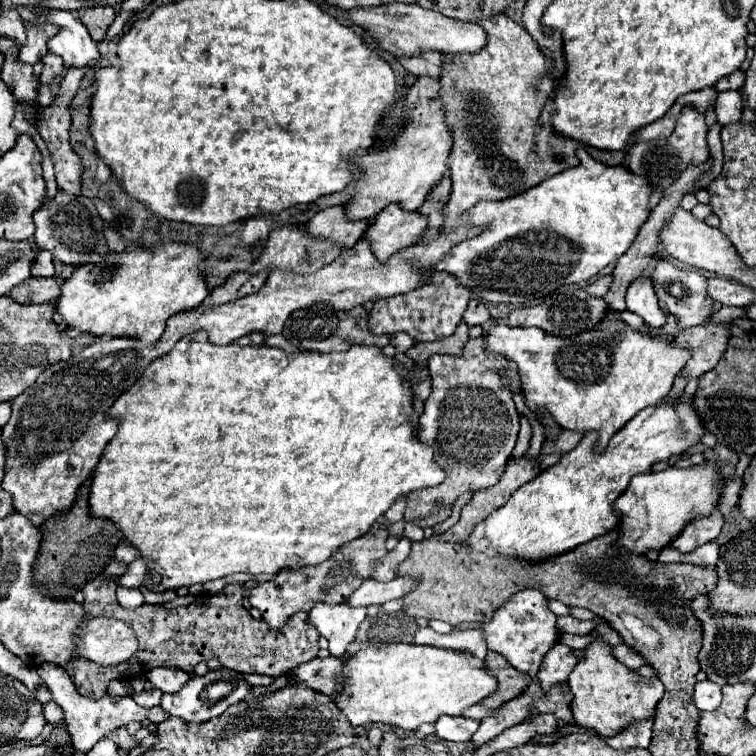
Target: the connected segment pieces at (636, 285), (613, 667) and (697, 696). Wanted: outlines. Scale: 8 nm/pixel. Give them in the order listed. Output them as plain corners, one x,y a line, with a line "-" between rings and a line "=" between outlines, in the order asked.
641,276
629,284
625,302
627,302
629,312
641,316
653,328
661,328
667,322
665,314
659,308
653,284
645,276
=
595,640
585,648
585,658
577,662
569,674
569,686
573,692
573,720
575,726
595,730
603,738
611,738
625,730
635,720
655,718
657,702
663,696
663,684
657,676
641,678
633,670
625,668
611,656
611,646
=
705,680
705,682
697,682
695,684
695,694
693,694
693,702
697,706
699,712
705,710
715,710
721,704
721,686

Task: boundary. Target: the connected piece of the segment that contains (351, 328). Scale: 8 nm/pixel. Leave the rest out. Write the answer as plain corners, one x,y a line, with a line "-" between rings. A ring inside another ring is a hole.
329,306
299,310
287,320
287,326
283,328
283,336
291,344
303,344
303,352
345,352
353,344
367,344
367,346
383,348
391,340
389,334
377,336
377,334
369,332
369,328
367,328
367,312
365,312
363,306
345,310
345,312
335,312

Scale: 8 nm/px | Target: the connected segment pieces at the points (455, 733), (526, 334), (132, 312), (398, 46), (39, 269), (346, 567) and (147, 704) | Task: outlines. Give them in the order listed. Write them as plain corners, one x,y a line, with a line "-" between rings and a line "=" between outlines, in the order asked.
441,716
435,722
435,736
449,742
469,742
475,730
479,728
479,720
463,718
463,716
=
619,318
603,320
595,330
559,338
539,328
509,328
493,324
485,348
517,364
525,404
535,416
549,412
563,430
597,432
595,452
605,450
609,438
637,412
661,402
691,352
651,336
643,336
=
161,244
153,248
135,248
123,254
111,252
103,264
99,266
79,266
71,278
61,284
61,294
53,302
55,312
61,314
63,324
69,328
93,334
93,336
115,336
115,338
137,338
143,344
151,344
159,340
165,330
165,322
169,316
179,312
195,310
205,296
209,296
209,286
205,276
199,272
199,264
203,254
189,244
=
381,4
373,8
355,8
347,10
345,18
361,26
363,30
369,30
377,46
395,56
413,56
413,54
423,54
425,50
451,52
451,54
479,52
487,42
487,34
479,24
445,18
441,12
425,10
417,4
=
38,250
31,267
31,274
34,277
52,277
55,268
53,268
53,256
49,251
=
361,536
351,544
339,548
331,558
327,558
317,566
311,566
299,574
289,574
287,570
281,570
273,580
257,584
255,588
249,590
249,604
261,612
263,620
271,628
281,628
295,612
309,612
317,602
329,602
329,604
345,602
347,600
345,596
349,596
351,590
355,590
363,580
369,578
373,562
383,558
385,554
387,554
385,540
=
151,688
151,690
143,690
143,692
139,692
139,694
133,694
133,700
135,700
139,706
143,706
143,708
153,708
153,706
157,706
157,704
161,702
161,696
163,696
161,690

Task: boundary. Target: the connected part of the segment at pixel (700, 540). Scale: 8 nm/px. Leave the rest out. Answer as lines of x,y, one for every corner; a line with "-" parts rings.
715,510
711,516
707,518
699,518
695,522
691,522
683,532
681,536
677,536
677,540
673,540
673,548
679,550
679,552
693,552
695,548
715,540
721,532
721,526
723,526
723,518
721,518
721,512

